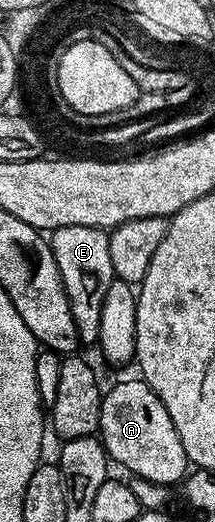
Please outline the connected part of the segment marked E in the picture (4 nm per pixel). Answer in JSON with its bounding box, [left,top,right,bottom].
[50,225,116,344]

